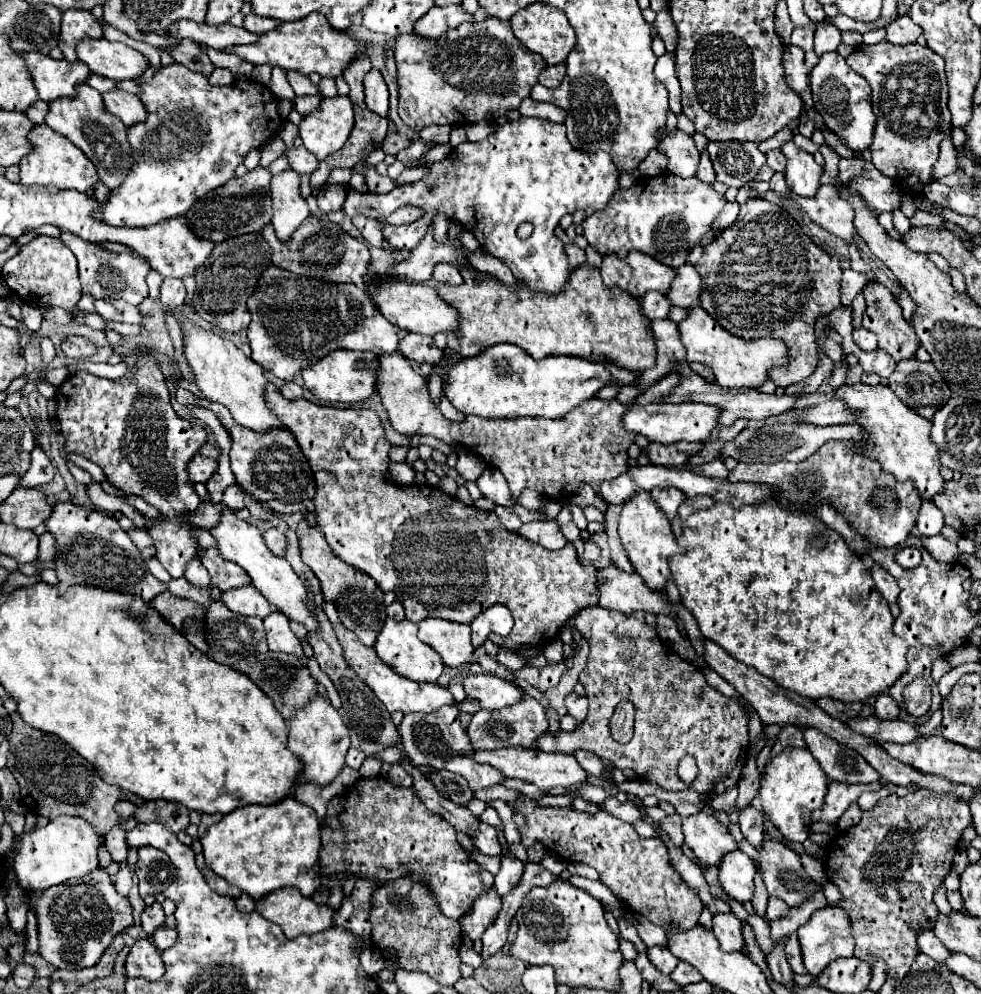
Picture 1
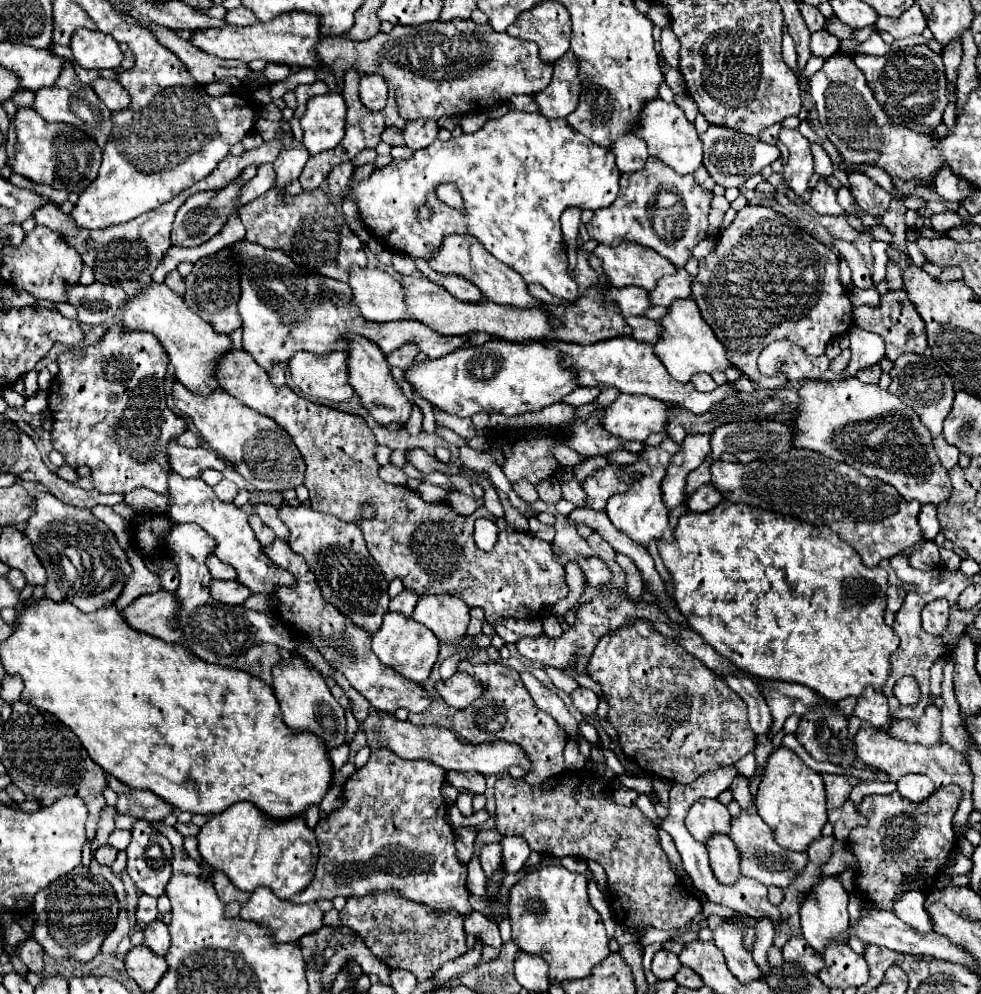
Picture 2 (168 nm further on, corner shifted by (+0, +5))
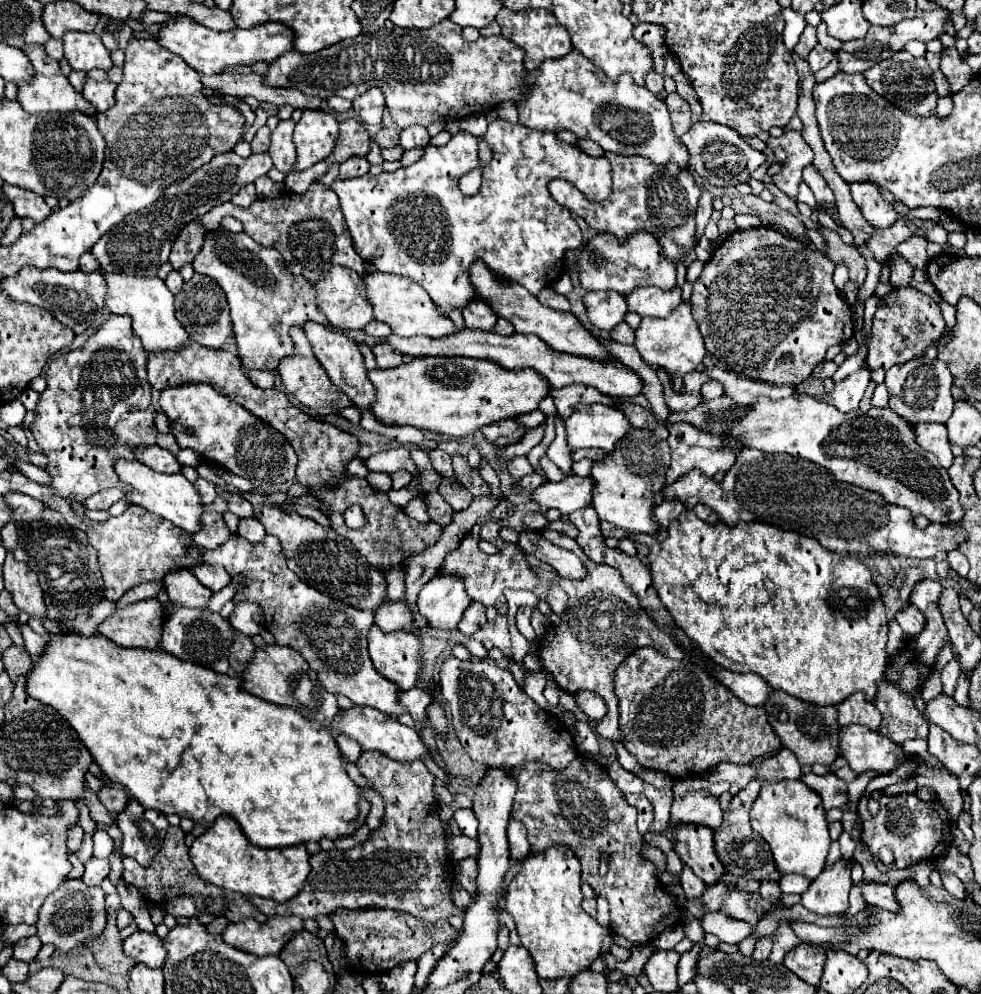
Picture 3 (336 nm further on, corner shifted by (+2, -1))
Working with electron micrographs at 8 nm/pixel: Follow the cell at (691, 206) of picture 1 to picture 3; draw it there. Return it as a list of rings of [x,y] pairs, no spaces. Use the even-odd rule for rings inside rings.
[[[606,154],[606,158],[612,164],[612,176],[614,176],[614,186],[612,194],[606,202],[602,204],[592,204],[588,202],[578,188],[570,186],[566,180],[554,180],[550,182],[550,194],[552,198],[558,198],[562,206],[566,206],[570,212],[580,214],[586,224],[594,232],[608,232],[620,242],[630,238],[634,232],[650,230],[650,220],[672,220],[674,224],[666,228],[656,240],[660,242],[664,256],[676,264],[678,270],[678,286],[686,282],[686,266],[684,258],[692,252],[694,242],[696,242],[696,206],[700,198],[700,188],[694,182],[694,176],[690,172],[680,170],[676,164],[654,164],[648,158],[642,156],[618,156],[618,154]],[[638,208],[648,208],[648,218],[640,214]]]

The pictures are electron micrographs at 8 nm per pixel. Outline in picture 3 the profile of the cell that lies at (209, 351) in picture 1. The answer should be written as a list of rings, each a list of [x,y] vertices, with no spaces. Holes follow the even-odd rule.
[[[110,274],[106,276],[108,294],[106,294],[106,306],[114,314],[130,316],[134,334],[140,338],[142,346],[150,354],[158,354],[158,350],[180,350],[186,342],[190,342],[190,334],[184,330],[184,326],[174,316],[174,294],[164,286],[164,282],[158,276],[126,276],[126,274]]]

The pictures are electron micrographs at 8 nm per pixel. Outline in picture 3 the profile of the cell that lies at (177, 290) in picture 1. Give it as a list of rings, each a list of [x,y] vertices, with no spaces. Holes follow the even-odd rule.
[[[172,270],[164,282],[166,282],[166,286],[170,288],[172,294],[178,294],[178,292],[182,290],[182,282],[184,282],[184,280],[182,280],[182,276],[178,274],[178,270]]]

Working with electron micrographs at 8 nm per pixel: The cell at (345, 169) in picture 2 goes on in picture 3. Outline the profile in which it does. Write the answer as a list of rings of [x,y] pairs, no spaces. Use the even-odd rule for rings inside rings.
[[[350,158],[346,162],[340,164],[340,178],[356,178],[356,176],[364,176],[368,172],[370,164],[366,158]]]

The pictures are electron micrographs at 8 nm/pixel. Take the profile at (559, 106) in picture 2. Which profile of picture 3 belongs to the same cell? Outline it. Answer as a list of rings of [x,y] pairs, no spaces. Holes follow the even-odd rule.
[[[572,50],[558,60],[546,60],[528,74],[528,80],[532,90],[516,104],[520,124],[548,132],[570,130],[578,138],[594,140],[614,154],[640,155],[654,164],[674,162],[682,170],[690,168],[690,154],[674,134],[666,104],[644,86],[638,86],[628,74],[622,74],[618,82],[612,82],[578,50]],[[632,138],[636,143],[631,145]]]

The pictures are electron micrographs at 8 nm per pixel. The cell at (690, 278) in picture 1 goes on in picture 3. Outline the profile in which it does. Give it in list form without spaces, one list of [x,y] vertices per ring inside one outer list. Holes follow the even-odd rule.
[[[638,288],[626,296],[626,302],[630,312],[638,312],[640,316],[668,318],[672,310],[682,302],[682,288]]]

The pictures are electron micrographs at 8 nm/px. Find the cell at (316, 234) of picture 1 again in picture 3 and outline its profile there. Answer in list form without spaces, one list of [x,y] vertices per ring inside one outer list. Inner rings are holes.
[[[312,182],[304,194],[284,194],[270,200],[258,198],[248,208],[224,202],[214,206],[214,210],[200,216],[198,220],[208,230],[214,230],[222,220],[222,212],[240,220],[244,232],[254,242],[264,248],[276,248],[282,254],[288,270],[294,274],[302,274],[310,282],[320,282],[330,266],[346,266],[358,274],[364,274],[364,260],[354,250],[352,236],[344,224],[338,196],[334,194],[334,190],[324,188],[320,182]]]

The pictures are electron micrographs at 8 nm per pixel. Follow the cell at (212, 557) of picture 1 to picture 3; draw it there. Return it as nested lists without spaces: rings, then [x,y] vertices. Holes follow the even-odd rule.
[[[198,564],[192,568],[194,576],[204,584],[208,586],[210,590],[218,592],[222,590],[228,582],[230,582],[230,574],[226,574],[226,568],[222,566],[212,566],[212,564]]]

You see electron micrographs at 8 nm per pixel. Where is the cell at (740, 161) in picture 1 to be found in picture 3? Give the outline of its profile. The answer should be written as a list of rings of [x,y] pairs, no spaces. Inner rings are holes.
[[[696,122],[692,128],[680,138],[688,152],[690,152],[690,166],[700,176],[706,178],[714,186],[736,186],[742,182],[750,182],[752,172],[768,162],[764,152],[754,150],[750,144],[744,142],[742,136],[736,134],[734,128],[716,122]]]

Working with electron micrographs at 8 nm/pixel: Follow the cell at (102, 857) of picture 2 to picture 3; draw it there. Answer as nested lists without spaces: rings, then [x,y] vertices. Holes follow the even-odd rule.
[[[90,858],[86,864],[86,872],[82,876],[82,880],[88,886],[98,886],[108,874],[110,874],[110,860],[102,860],[102,858]]]

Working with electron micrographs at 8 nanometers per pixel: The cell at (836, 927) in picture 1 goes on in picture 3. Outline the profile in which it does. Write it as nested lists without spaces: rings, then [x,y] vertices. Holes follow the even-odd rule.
[[[842,858],[834,866],[824,868],[822,874],[814,878],[810,888],[802,894],[802,904],[818,916],[842,914],[850,908],[850,886],[850,870],[846,868],[846,860]]]

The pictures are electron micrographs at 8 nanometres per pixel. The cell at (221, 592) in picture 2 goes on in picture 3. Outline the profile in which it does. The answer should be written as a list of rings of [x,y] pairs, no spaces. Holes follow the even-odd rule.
[[[174,570],[166,574],[166,592],[172,602],[182,606],[204,608],[212,598],[212,590],[206,590],[190,570]]]

